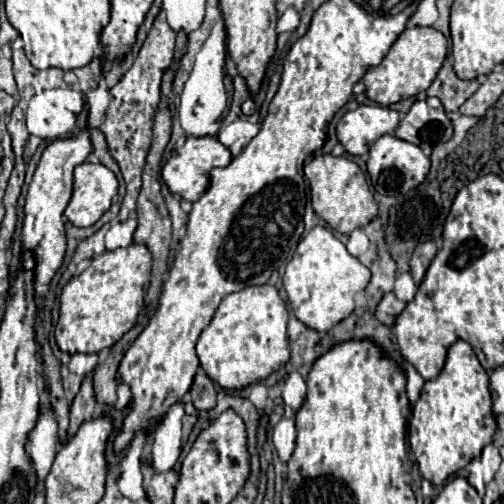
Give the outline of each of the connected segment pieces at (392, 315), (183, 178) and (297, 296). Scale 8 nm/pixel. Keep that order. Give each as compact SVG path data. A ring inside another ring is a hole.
M384 295L384 299L380 301L380 305L378 305L378 309L376 309L376 317L384 323L384 325L390 325L390 323L394 323L396 321L396 317L404 311L404 307L406 307L406 303L404 301L400 301L400 299L396 299L394 295Z
M188 137L182 147L174 149L172 157L162 167L162 179L168 185L172 195L178 195L178 197L194 203L208 187L210 169L226 167L230 161L232 161L230 151L216 137Z
M314 227L296 247L294 257L286 265L284 289L288 295L290 311L306 327L314 331L328 331L356 307L356 293L364 291L370 281L370 271L356 257L352 257L344 243L334 237L326 227Z

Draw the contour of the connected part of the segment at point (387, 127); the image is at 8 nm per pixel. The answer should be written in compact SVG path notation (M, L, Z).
M360 105L348 111L338 127L338 141L350 155L364 155L382 135L394 133L400 123L400 115L394 109L380 105Z

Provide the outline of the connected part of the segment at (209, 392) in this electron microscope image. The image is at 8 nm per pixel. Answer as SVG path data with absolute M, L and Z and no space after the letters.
M198 369L196 377L194 377L194 383L190 387L190 397L192 397L192 403L198 411L210 411L216 405L214 383L210 381L210 377L202 369Z

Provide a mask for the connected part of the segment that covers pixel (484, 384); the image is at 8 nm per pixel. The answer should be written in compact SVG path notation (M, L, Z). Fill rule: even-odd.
M456 341L448 349L446 365L440 375L424 383L420 399L412 409L408 443L424 479L440 487L450 475L464 469L470 459L478 457L497 431L492 411L488 375L480 365L474 349L466 341Z

